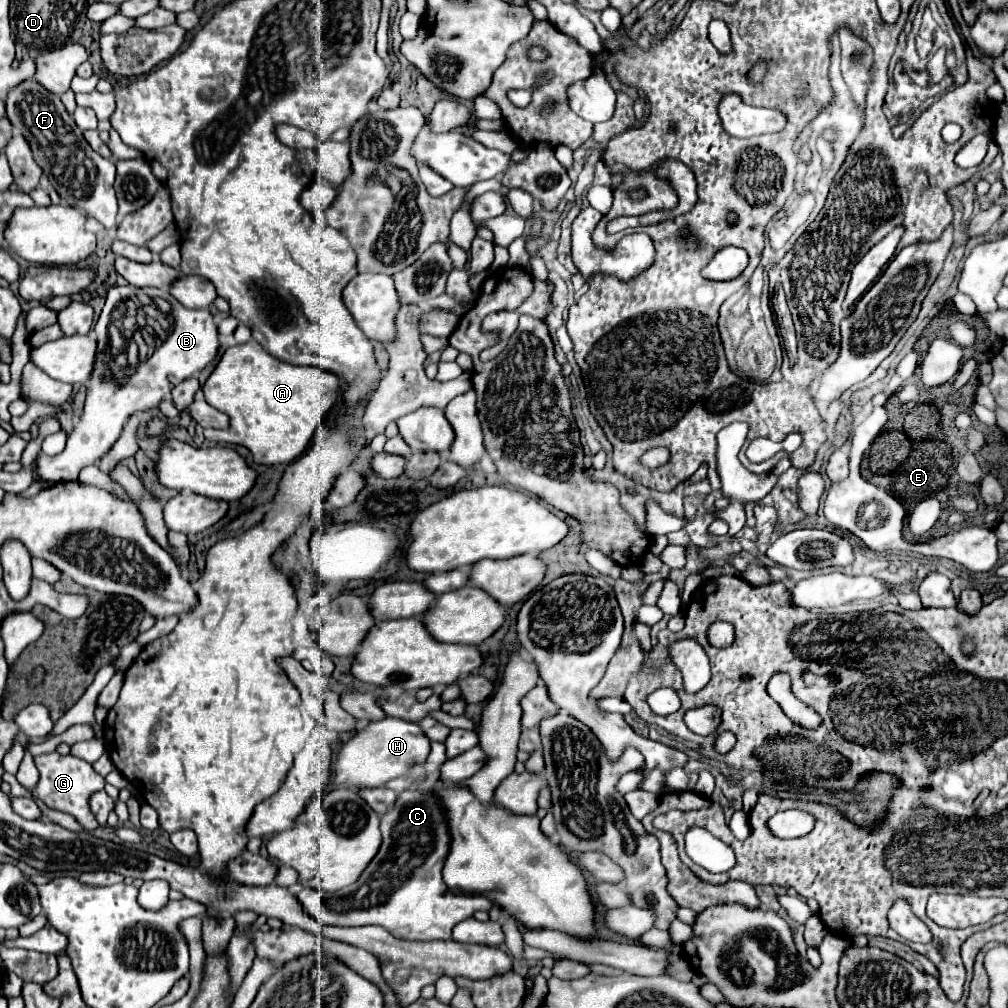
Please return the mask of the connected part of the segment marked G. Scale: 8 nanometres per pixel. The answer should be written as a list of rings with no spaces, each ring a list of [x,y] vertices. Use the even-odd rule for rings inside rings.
[[[50,752],[50,754],[36,756],[34,762],[36,762],[36,768],[40,770],[40,782],[32,790],[32,794],[36,798],[40,798],[42,802],[46,802],[48,808],[72,814],[88,832],[94,832],[100,824],[96,822],[96,818],[92,818],[92,812],[88,810],[88,798],[92,792],[102,790],[106,786],[104,778],[100,774],[96,774],[88,762],[84,762],[72,754],[60,756],[58,752]]]

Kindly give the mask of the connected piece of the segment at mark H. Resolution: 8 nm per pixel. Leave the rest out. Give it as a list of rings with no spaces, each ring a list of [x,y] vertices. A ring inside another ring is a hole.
[[[386,716],[378,722],[370,722],[366,728],[356,732],[338,752],[334,764],[334,784],[352,790],[384,786],[388,780],[408,774],[410,768],[422,764],[430,752],[430,740],[424,736],[420,724],[406,722],[402,718]]]

